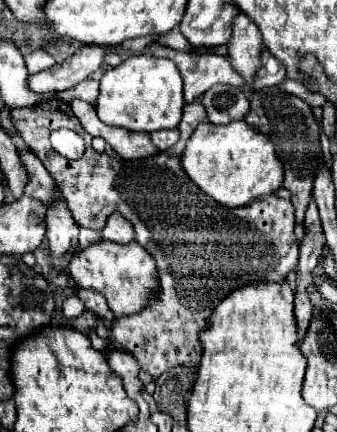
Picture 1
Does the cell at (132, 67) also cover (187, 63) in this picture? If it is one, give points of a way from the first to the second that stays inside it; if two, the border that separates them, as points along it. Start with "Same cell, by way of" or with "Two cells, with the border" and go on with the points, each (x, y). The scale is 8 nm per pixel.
Two cells, with the border (147, 51), (150, 55), (161, 58), (168, 58), (169, 60), (175, 62), (184, 82), (184, 103)

